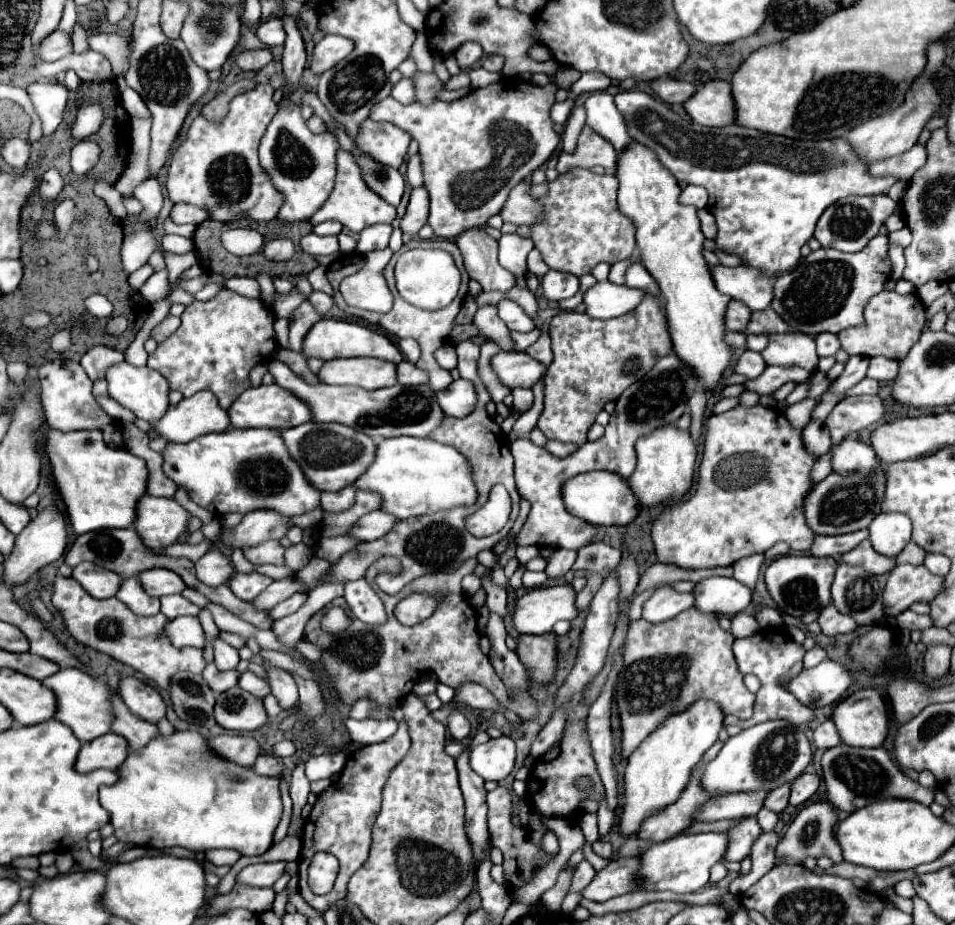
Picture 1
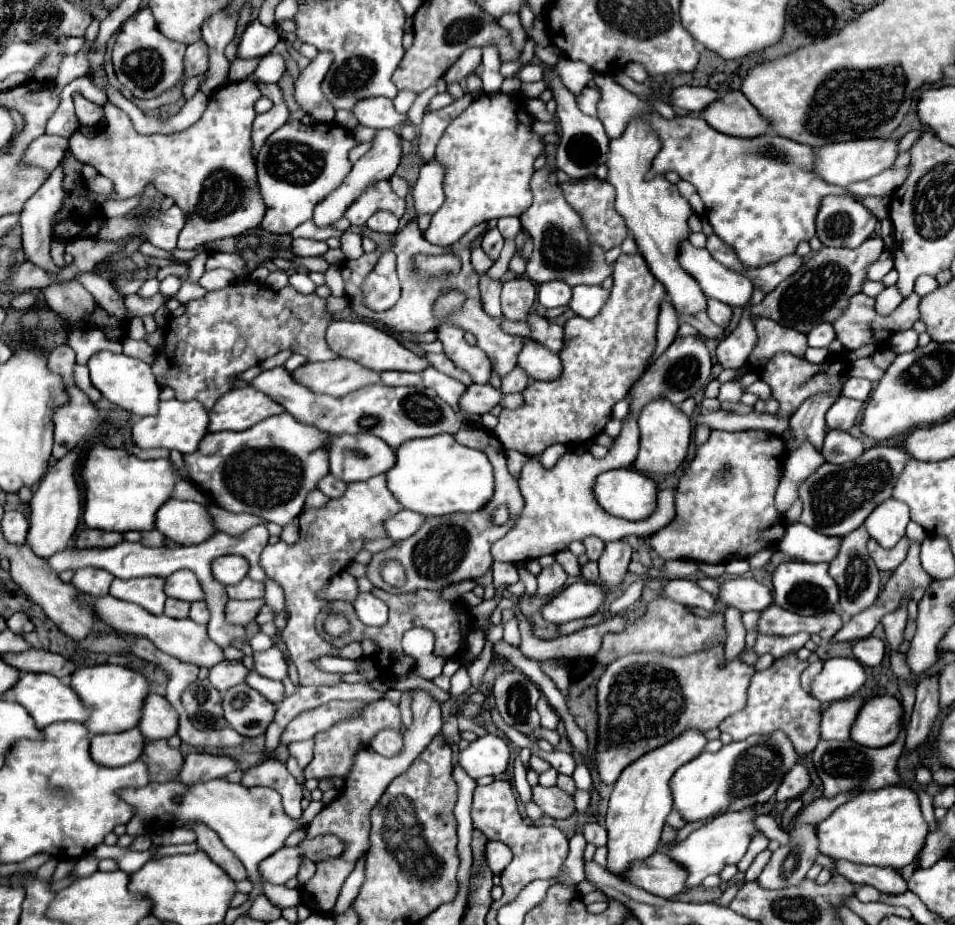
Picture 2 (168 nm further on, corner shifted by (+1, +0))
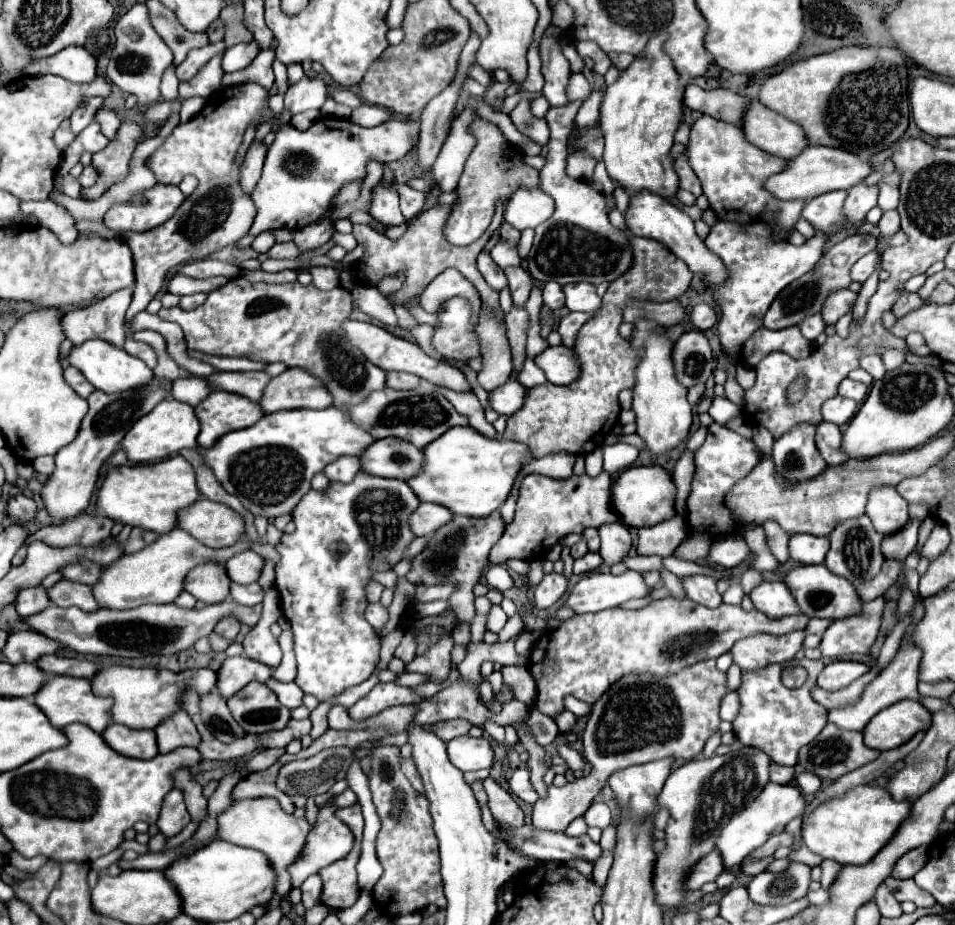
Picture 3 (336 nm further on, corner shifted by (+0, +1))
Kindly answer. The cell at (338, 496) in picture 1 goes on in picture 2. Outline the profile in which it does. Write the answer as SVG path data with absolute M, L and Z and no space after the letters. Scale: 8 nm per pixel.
M328 473L326 477L322 477L320 479L320 485L318 485L318 489L324 493L324 495L328 495L328 497L342 497L344 495L344 491L346 491L346 483L342 481L342 479L338 479L338 477L334 477L332 473Z

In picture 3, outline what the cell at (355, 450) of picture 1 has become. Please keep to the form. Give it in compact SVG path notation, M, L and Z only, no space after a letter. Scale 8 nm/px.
M381 438L369 444L359 456L363 472L381 478L409 480L421 470L421 450L397 438Z

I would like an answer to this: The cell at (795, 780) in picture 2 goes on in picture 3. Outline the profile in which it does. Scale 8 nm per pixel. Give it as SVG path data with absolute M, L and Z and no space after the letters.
M773 764L773 770L771 770L771 782L775 782L775 784L791 784L793 778L795 778L795 768Z

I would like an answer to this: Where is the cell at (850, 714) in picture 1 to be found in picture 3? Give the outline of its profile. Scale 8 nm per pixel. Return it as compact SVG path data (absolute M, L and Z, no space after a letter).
M901 700L877 712L865 726L865 744L873 750L889 750L905 744L913 732L929 728L931 712L917 700Z

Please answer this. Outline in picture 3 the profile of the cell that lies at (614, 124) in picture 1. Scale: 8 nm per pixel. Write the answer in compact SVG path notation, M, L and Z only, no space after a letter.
M579 72L579 74L571 74L569 80L569 100L587 100L591 94L591 84L589 80Z

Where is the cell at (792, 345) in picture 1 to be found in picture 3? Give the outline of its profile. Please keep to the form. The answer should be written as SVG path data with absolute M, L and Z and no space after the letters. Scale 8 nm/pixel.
M761 326L757 332L751 334L751 338L743 344L743 362L751 368L757 366L769 352L787 352L793 358L805 358L811 354L811 342L805 340L801 330L797 326L783 328L783 330L769 330Z

